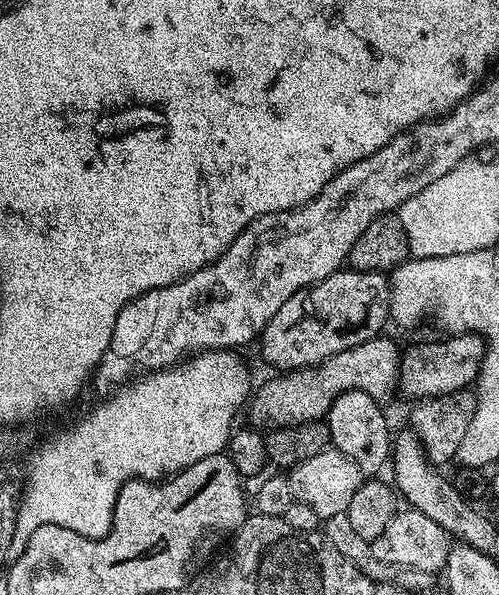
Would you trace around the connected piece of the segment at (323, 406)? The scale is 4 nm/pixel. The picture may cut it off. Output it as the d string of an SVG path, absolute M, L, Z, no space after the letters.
M376 336L365 340L359 346L345 348L345 352L337 352L329 356L326 362L317 366L309 366L302 370L292 370L280 373L279 378L271 378L263 387L256 389L249 399L249 407L263 422L268 422L268 427L278 428L281 426L299 426L303 422L317 422L326 419L329 408L341 392L349 390L360 390L380 404L387 404L391 397L396 397L399 385L399 360L401 357L401 346L398 346L391 338Z

